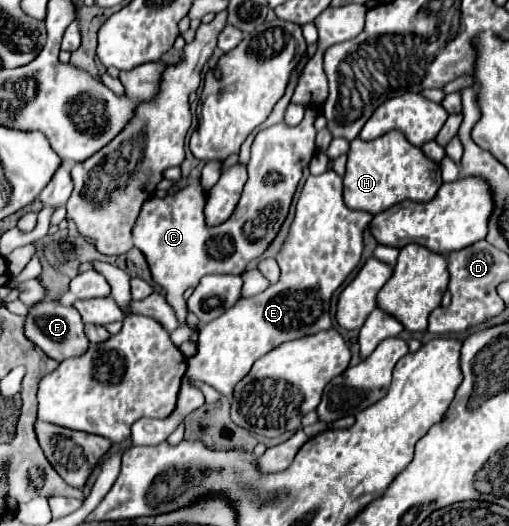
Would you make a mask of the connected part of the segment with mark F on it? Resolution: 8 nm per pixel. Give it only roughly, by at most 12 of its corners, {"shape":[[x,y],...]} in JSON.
{"shape":[[57,301],[31,307],[25,335],[55,361],[89,349],[81,315]]}

